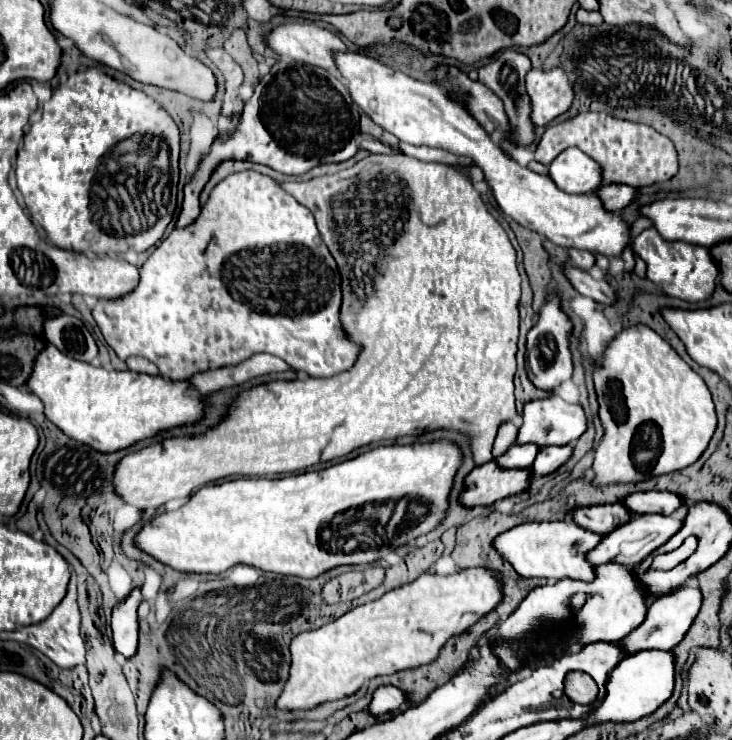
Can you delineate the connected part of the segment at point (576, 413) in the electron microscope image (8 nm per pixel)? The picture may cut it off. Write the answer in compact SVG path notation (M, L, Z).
M553 395L541 401L529 401L523 411L523 425L517 435L517 443L535 443L539 447L547 445L569 445L577 441L587 431L587 417L581 405L571 405L561 397Z

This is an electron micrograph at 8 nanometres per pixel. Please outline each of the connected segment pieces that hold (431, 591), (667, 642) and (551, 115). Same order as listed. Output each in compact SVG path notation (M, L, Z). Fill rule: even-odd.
M467 567L447 577L441 577L437 573L425 573L417 577L413 583L393 589L373 603L365 603L347 611L343 617L339 617L333 623L297 635L291 641L293 661L291 661L289 681L281 697L277 699L277 707L285 711L297 711L297 709L309 711L327 701L337 701L353 695L363 687L365 679L373 679L379 675L393 675L397 671L431 663L439 655L439 649L451 637L465 633L469 627L475 625L475 621L491 613L491 609L495 609L499 601L503 601L501 581L497 573L487 567Z
M687 585L675 589L667 595L661 595L659 599L655 599L649 605L647 619L643 621L643 625L639 625L639 629L635 629L635 633L631 633L631 637L623 639L623 649L627 649L629 655L643 651L643 649L671 651L675 645L679 645L679 641L685 637L685 633L693 625L693 621L699 613L701 599L703 599L703 595L699 593L699 589L693 589L693 587L687 587Z
M555 67L551 71L539 71L533 69L527 73L527 95L531 97L531 123L535 127L543 127L549 125L555 117L563 115L571 103L573 103L573 89L571 83L567 81L567 75L563 73L563 69Z

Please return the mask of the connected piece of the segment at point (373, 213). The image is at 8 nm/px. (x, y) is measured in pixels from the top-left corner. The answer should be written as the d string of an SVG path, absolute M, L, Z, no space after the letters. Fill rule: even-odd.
M369 155L361 161L357 161L351 169L339 171L331 177L315 177L309 181L291 181L283 183L283 189L291 193L301 205L305 205L315 221L317 229L327 243L331 255L335 257L343 283L343 305L341 305L341 325L347 331L347 335L357 341L363 351L357 359L357 363L337 377L329 379L297 379L297 381L273 381L265 385L257 385L245 393L241 393L225 421L221 421L213 431L201 435L201 437L177 437L177 439L165 439L159 445L149 445L141 451L129 453L123 457L115 469L115 491L125 499L125 503L147 511L147 509L159 509L171 499L187 499L193 491L199 487L225 479L231 475L241 477L263 477L263 475L279 475L279 473L295 473L303 471L311 465L331 461L333 457L343 457L351 453L355 447L363 447L375 441L385 439L399 439L403 435L419 435L421 431L433 431L433 429L457 429L463 433L469 433L473 437L473 457L475 461L487 463L493 459L491 449L497 435L497 429L501 421L509 421L517 415L515 411L515 397L513 397L513 375L517 369L515 353L517 353L517 339L519 339L519 299L521 299L521 275L515 265L515 249L509 243L509 237L505 229L491 217L485 203L481 201L479 193L475 191L471 177L465 171L457 171L453 165L445 163L425 163L413 157L405 155Z

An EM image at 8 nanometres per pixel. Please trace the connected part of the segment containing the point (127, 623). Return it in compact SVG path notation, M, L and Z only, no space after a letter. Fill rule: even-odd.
M139 587L113 607L111 629L113 629L113 647L125 659L131 659L137 651L137 633L139 633L139 615L137 609L143 603Z

